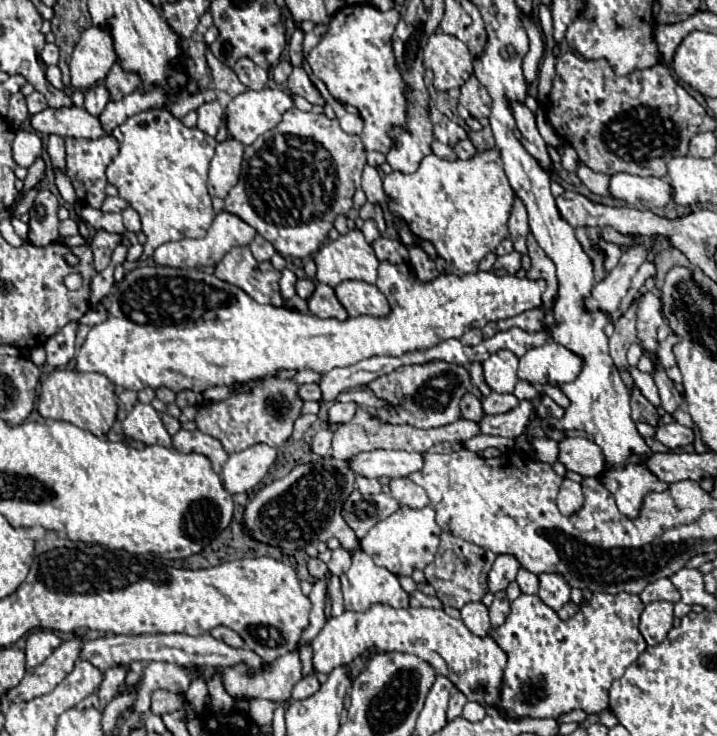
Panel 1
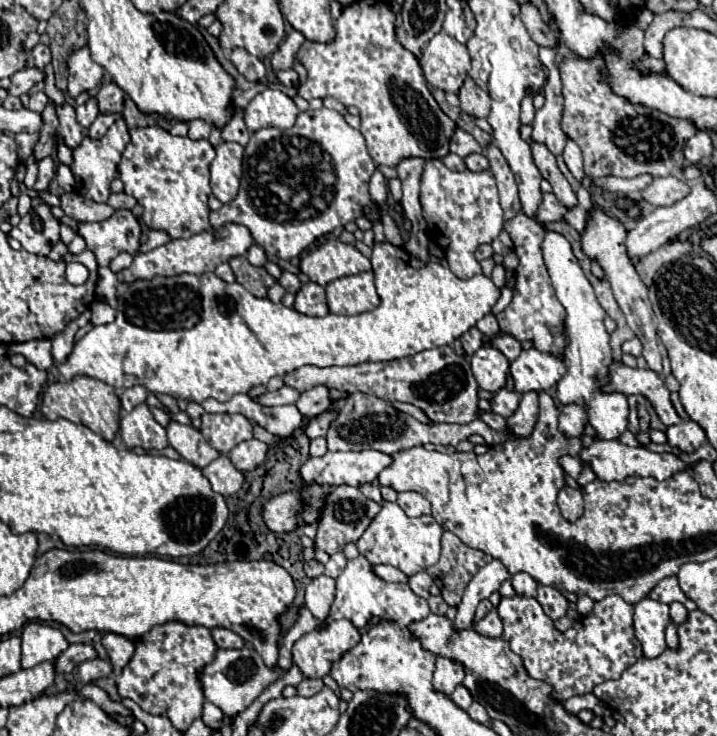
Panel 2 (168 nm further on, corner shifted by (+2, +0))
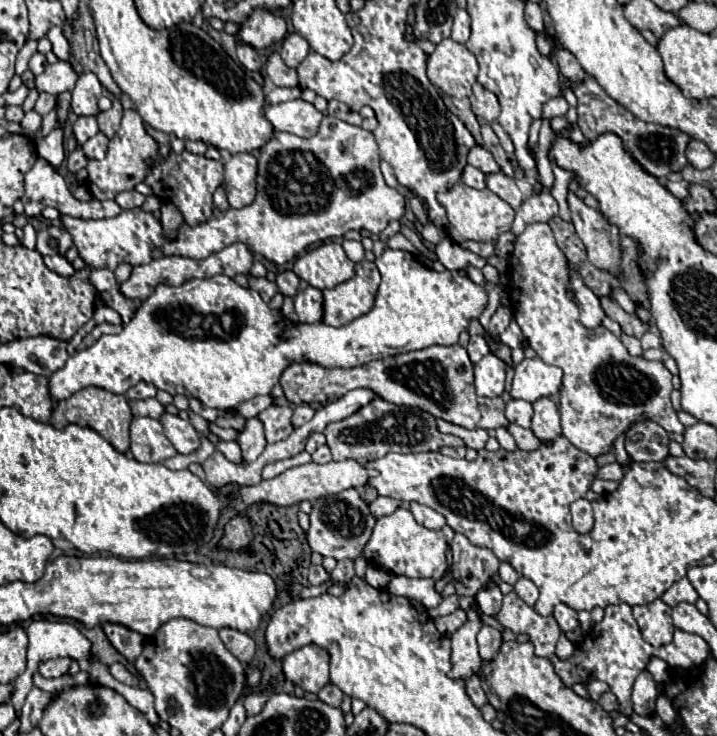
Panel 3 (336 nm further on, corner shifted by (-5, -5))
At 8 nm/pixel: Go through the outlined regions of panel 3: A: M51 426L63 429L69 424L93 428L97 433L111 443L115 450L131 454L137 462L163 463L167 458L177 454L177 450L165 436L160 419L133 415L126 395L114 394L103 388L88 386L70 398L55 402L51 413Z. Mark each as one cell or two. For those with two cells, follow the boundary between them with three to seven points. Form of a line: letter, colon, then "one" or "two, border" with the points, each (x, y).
A: two, border (134, 415), (129, 423), (129, 451)

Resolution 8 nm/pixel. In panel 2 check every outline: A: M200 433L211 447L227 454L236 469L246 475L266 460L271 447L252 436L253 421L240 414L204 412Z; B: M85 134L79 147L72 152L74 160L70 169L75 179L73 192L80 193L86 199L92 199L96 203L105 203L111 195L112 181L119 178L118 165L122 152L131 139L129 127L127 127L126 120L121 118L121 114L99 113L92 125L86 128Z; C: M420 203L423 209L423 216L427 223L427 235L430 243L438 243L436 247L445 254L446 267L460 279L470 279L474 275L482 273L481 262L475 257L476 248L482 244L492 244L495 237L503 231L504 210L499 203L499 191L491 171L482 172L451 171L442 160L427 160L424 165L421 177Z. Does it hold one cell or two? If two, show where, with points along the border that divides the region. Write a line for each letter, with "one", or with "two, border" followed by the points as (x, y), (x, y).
A: two, border (253, 438), (242, 440), (227, 454)
B: two, border (120, 118), (100, 138), (94, 139), (86, 135)
C: one

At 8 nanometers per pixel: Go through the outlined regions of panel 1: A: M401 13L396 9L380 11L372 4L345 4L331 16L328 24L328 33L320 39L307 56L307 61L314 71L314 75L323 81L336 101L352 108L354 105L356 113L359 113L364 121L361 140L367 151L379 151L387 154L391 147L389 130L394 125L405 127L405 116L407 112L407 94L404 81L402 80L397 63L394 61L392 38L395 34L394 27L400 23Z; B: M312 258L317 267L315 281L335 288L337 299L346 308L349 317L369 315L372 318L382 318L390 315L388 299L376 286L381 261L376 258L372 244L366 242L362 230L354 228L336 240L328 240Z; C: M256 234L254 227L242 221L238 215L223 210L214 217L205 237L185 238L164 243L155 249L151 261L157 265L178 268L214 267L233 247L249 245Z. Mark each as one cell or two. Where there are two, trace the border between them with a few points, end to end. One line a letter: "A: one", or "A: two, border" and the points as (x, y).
A: one
B: two, border (375, 284), (362, 280), (346, 279), (334, 287)
C: one

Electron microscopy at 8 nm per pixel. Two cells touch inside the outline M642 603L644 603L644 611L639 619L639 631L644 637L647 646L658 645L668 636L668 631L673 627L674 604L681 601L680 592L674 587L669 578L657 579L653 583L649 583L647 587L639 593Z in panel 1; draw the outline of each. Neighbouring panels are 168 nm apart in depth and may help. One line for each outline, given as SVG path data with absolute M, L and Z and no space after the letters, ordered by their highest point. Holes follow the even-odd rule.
M661 578L653 583L649 583L639 593L639 596L644 605L655 601L671 601L672 604L681 601L680 592L674 587L669 578Z
M671 601L647 603L639 619L639 631L647 646L658 645L668 636L673 627L674 604Z

